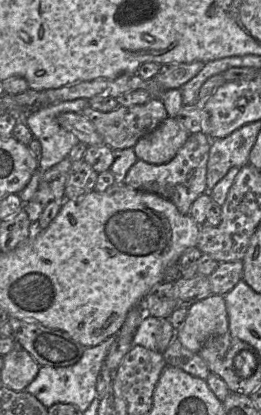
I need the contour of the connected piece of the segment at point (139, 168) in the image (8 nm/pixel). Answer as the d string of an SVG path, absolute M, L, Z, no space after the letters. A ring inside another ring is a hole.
M203 132L189 134L174 158L165 164L150 164L138 159L127 172L124 184L138 191L162 196L170 200L180 213L187 215L192 203L205 192L210 147L211 139Z

